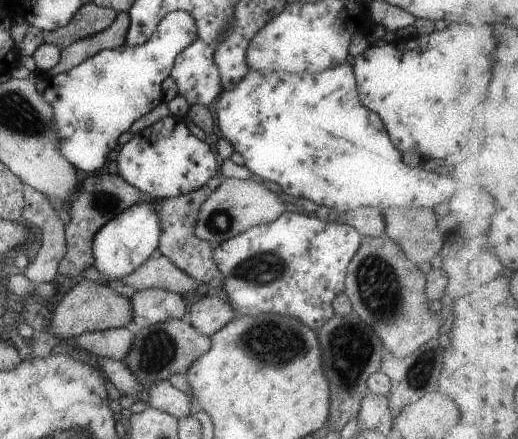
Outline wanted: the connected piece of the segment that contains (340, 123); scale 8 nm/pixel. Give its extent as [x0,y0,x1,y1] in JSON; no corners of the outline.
[214,59,458,212]

